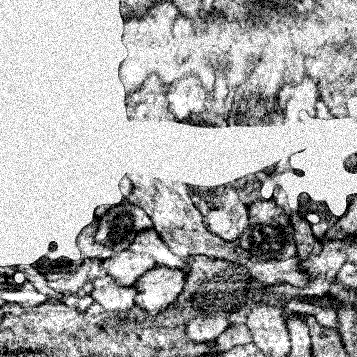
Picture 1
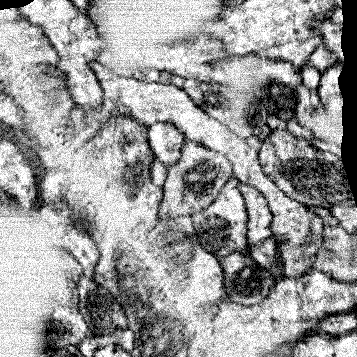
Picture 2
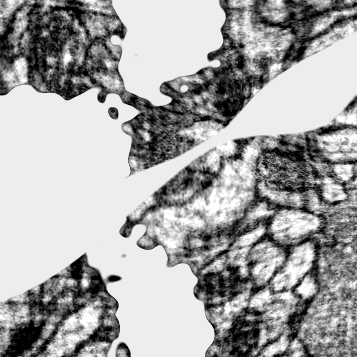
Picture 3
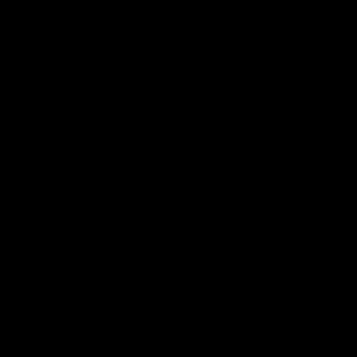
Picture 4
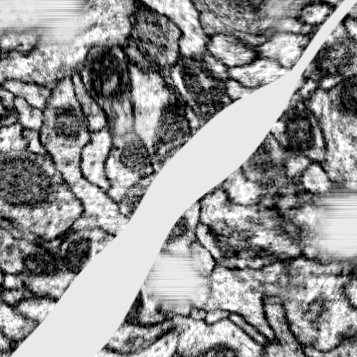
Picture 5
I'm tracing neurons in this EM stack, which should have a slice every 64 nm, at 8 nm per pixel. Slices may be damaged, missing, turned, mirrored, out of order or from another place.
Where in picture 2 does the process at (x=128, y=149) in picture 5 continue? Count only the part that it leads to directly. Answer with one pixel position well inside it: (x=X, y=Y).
(x=222, y=225)

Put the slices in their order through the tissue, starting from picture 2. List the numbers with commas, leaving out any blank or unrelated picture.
2, 5, 3, 1

